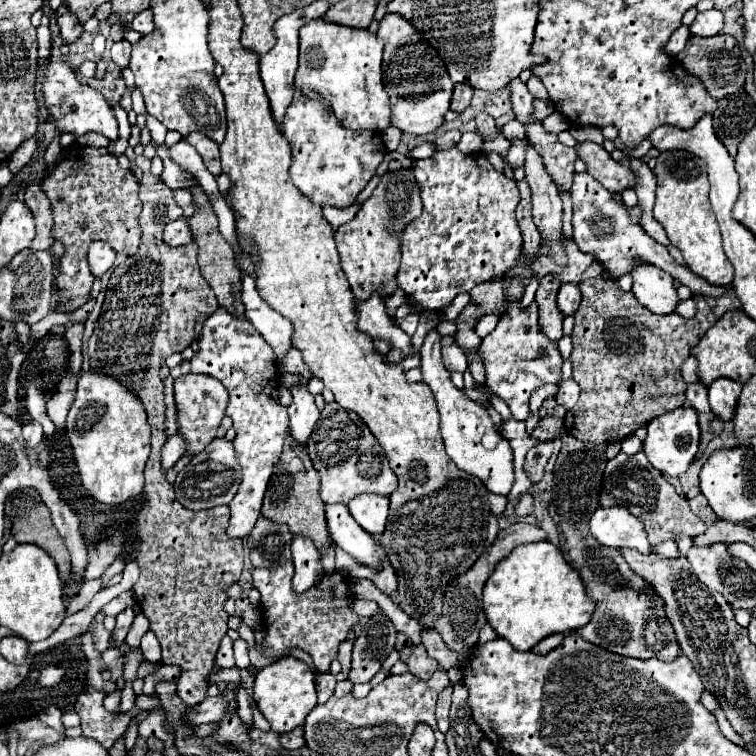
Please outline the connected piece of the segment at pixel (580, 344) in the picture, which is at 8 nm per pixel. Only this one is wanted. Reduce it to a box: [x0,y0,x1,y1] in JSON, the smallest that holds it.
[565,279,699,443]

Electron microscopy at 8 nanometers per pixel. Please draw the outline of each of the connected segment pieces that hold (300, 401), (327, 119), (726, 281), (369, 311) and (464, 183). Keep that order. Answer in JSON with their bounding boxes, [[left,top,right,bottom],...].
[[287,373,319,445],[283,89,385,207],[653,151,733,285],[357,293,413,357],[397,147,523,311]]

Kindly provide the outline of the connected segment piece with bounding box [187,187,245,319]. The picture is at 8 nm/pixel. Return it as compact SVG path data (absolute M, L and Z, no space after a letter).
M201 187L193 189L193 205L195 205L195 215L191 219L187 219L187 223L193 231L193 239L199 243L201 275L207 279L207 283L213 289L219 305L223 305L231 315L237 315L239 319L245 319L245 305L241 303L241 271L235 265L233 249L219 232L218 219L213 213L209 197L203 193Z

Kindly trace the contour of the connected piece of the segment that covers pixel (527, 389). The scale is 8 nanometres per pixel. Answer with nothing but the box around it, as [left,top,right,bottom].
[481,303,563,419]

